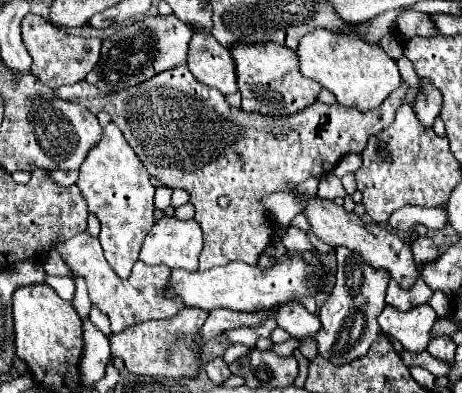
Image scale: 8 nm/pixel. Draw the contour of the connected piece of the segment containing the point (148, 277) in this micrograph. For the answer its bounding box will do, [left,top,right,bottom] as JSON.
[56,233,182,333]

